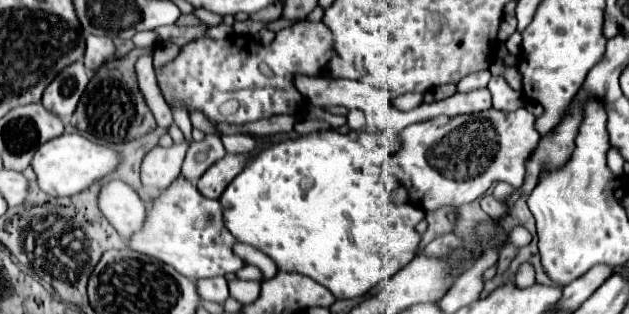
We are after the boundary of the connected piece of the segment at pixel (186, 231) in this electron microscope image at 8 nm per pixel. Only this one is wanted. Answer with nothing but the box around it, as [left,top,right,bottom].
[129,177,245,281]

